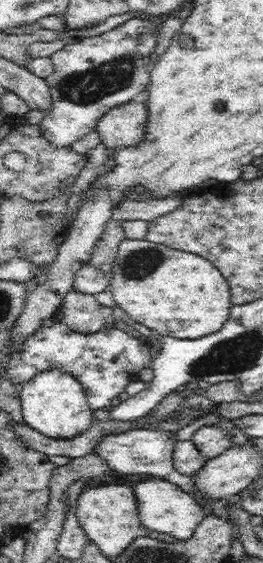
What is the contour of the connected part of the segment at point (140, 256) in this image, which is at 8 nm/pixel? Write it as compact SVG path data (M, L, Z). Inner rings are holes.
M125 238L119 245L109 290L116 301L120 316L140 329L154 330L161 336L171 336L175 339L199 339L199 337L219 331L229 320L229 309L232 305L229 283L217 271L217 267L213 267L207 259L163 244L154 245L146 239Z

